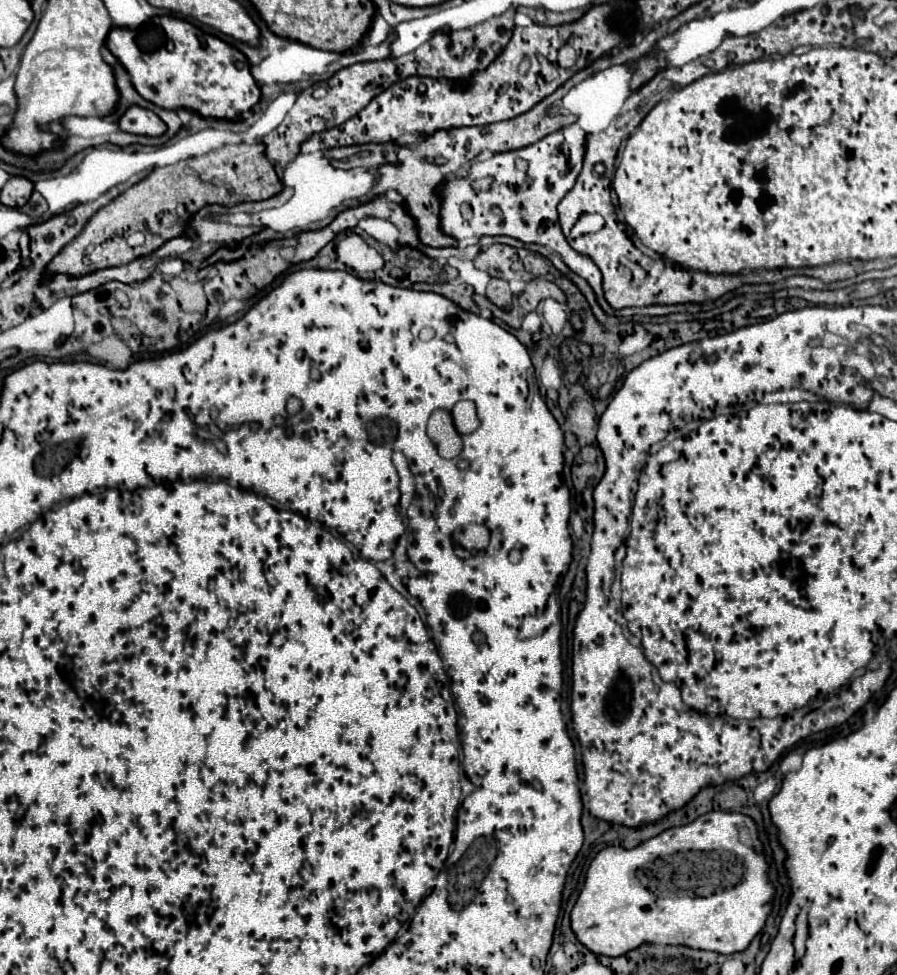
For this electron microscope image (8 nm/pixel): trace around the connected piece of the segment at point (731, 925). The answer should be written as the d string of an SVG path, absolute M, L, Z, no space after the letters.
M708 812L692 824L670 828L632 850L608 846L592 860L584 888L572 910L572 930L594 954L622 956L644 942L686 944L720 954L744 952L764 928L772 912L774 886L768 880L768 862L758 838L756 822L746 814Z

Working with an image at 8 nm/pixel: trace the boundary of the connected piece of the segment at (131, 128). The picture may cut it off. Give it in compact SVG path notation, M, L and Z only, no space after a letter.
M128 108L118 124L124 132L130 134L162 136L166 132L166 124L152 110L146 108Z

